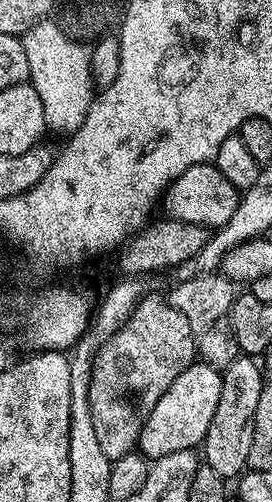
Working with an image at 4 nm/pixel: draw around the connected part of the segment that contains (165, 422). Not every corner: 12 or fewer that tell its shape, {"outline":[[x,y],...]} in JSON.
{"outline":[[196,361],[161,393],[138,450],[195,449],[221,401],[220,368]]}

